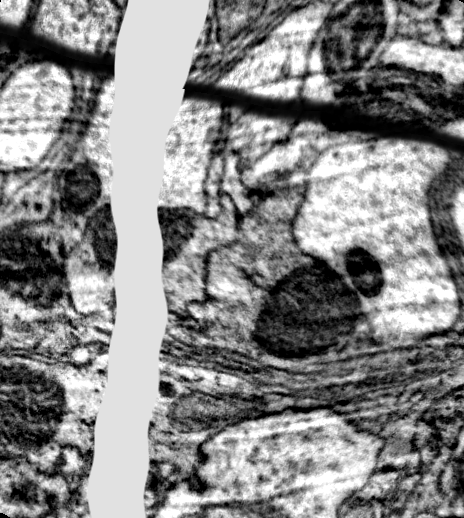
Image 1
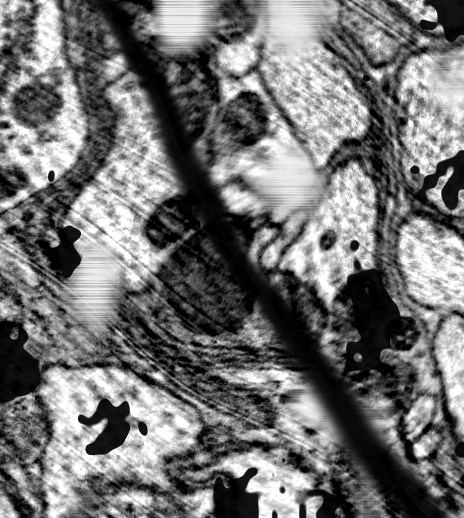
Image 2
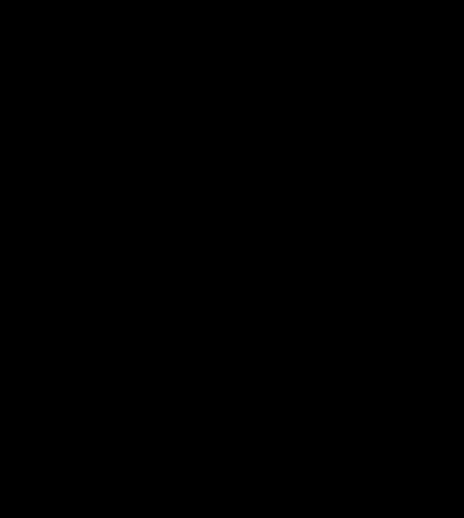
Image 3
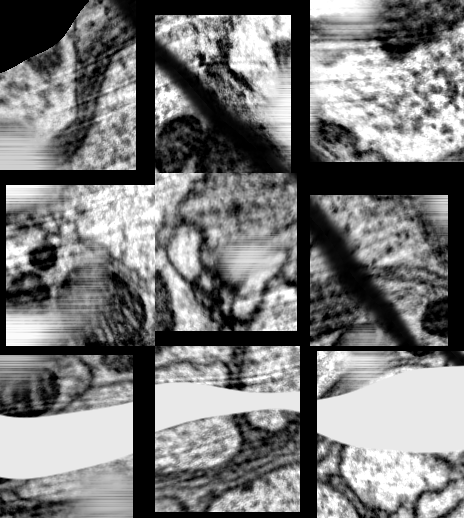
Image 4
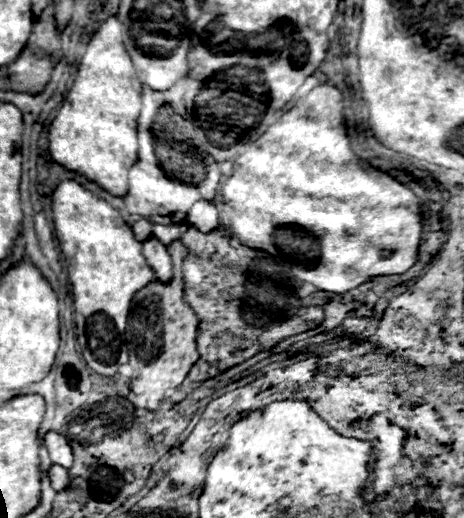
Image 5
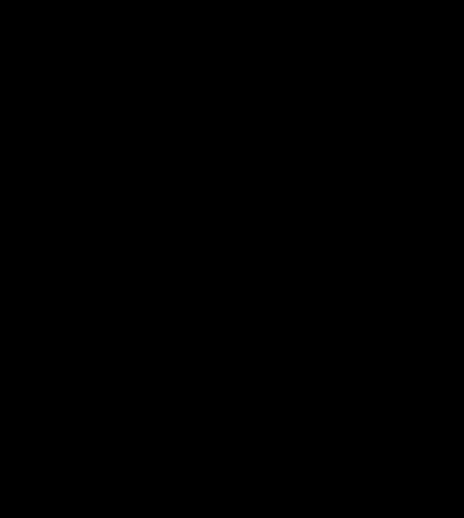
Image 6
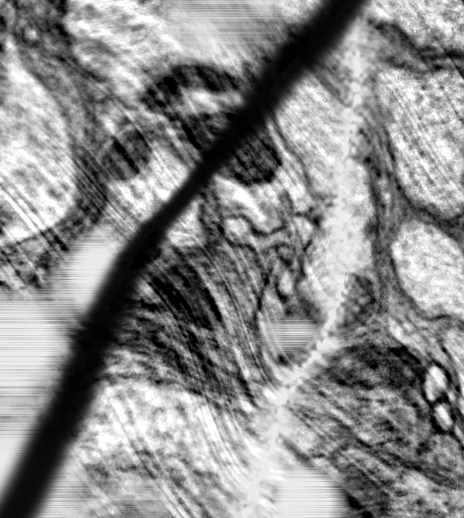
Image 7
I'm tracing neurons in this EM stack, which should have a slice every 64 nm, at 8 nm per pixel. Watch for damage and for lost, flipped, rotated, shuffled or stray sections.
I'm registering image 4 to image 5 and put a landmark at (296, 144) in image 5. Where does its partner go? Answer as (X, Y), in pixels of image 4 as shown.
(112, 201)

